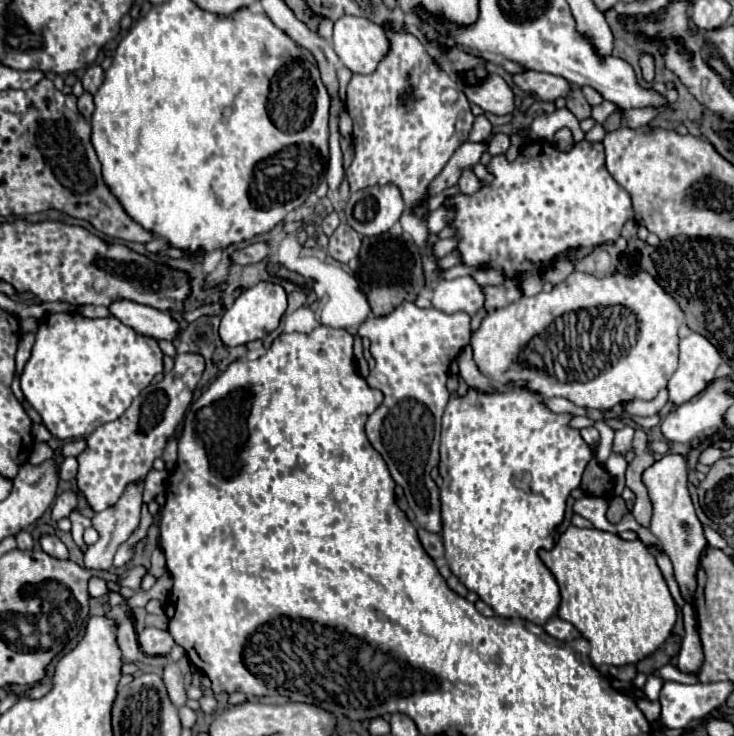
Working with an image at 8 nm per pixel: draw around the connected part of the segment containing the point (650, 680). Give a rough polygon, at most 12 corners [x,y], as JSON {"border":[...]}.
{"border":[[655,675],[647,677],[643,693],[649,701],[657,701],[661,681]]}

